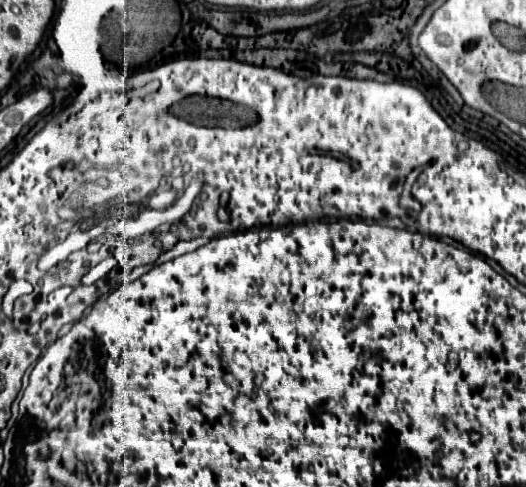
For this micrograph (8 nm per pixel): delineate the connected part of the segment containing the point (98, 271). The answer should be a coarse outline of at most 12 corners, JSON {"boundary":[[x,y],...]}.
{"boundary":[[103,261],[83,276],[81,283],[91,285],[103,278]]}

